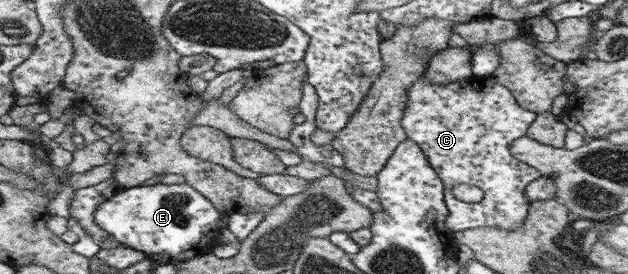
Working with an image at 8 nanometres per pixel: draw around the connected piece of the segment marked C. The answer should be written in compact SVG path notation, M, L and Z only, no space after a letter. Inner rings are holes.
M425 71L423 75L417 77L417 80L407 89L407 100L406 107L404 107L404 115L401 119L402 127L404 128L405 134L408 140L412 140L426 156L427 162L435 169L438 177L443 181L444 186L444 199L445 204L448 208L448 217L445 219L445 225L447 228L453 232L461 232L467 229L478 228L478 227L499 227L500 229L505 229L506 231L514 231L517 227L520 227L526 219L530 202L525 196L524 188L531 183L531 181L537 180L541 173L533 168L531 165L525 164L523 161L516 159L510 150L510 145L512 141L518 139L519 137L524 137L526 135L527 129L530 124L536 119L537 114L532 113L532 111L524 110L516 101L515 97L510 93L509 89L506 89L503 85L500 85L491 75L490 76L474 76L471 75L466 79L461 79L460 81L452 81L446 85L438 85L437 83L432 83L427 81L425 77ZM460 184L472 184L479 187L485 194L480 200L480 203L464 203L460 201L459 198L455 196L452 188Z

